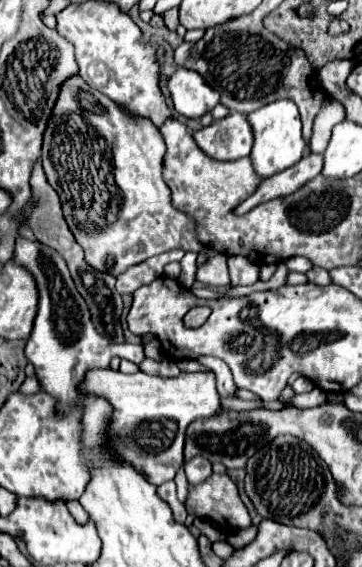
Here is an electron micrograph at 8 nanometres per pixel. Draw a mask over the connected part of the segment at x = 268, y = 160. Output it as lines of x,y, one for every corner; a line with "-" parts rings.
276,100
270,102
254,112
248,114
248,122
252,126
254,134
254,146
250,152
250,160
254,166
254,172
260,178
272,178
274,174
280,174
288,166
294,166
302,154
304,154
304,140
302,140
302,124
300,114
294,102
290,100

